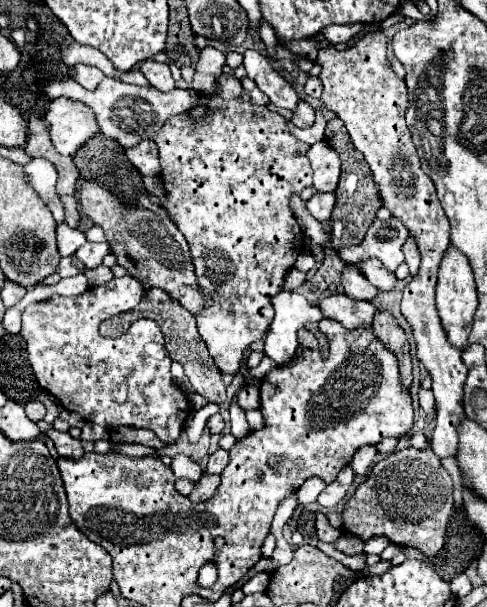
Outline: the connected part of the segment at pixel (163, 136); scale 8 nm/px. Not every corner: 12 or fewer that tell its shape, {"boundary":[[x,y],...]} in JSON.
{"boundary":[[216,96],[154,136],[224,374],[304,250],[310,146]]}

